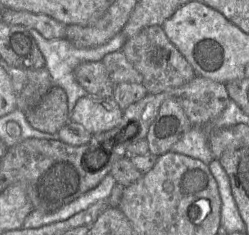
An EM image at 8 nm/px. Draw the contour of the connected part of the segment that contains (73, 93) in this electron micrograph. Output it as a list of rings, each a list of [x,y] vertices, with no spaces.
[[[28,28],[28,31],[36,41],[38,48],[44,56],[45,67],[52,79],[52,85],[59,86],[66,92],[68,100],[69,119],[77,100],[89,95],[88,92],[76,81],[74,76],[75,68],[83,62],[101,61],[107,54],[115,51],[121,51],[124,43],[127,40],[126,36],[122,32],[119,32],[103,45],[92,48],[76,48],[70,41],[65,38],[48,40],[34,28]]]

